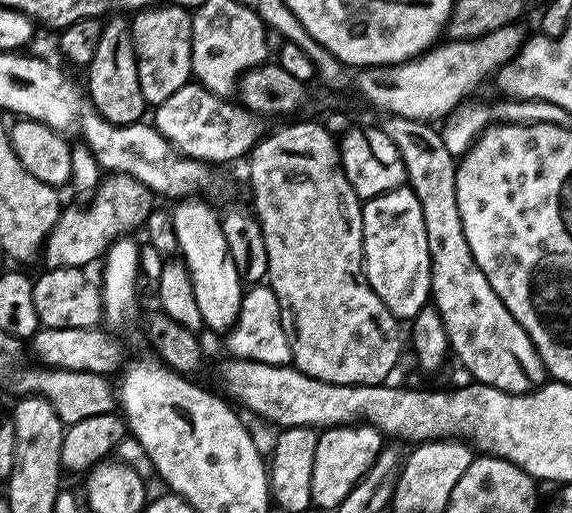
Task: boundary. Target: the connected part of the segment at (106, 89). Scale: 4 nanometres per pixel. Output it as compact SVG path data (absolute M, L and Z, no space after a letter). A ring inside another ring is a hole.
M121 16L110 17L108 19L110 22L106 21L101 27L94 58L87 65L87 72L89 72L87 97L103 120L116 126L130 126L132 122L142 121L146 117L147 104L139 88L137 59L133 52L130 23L126 19L124 22L123 19L117 17Z

